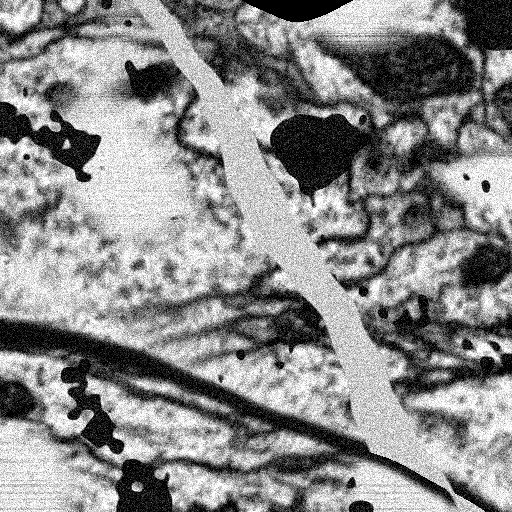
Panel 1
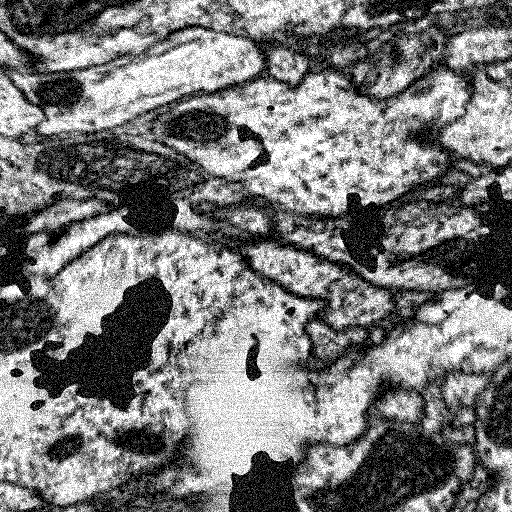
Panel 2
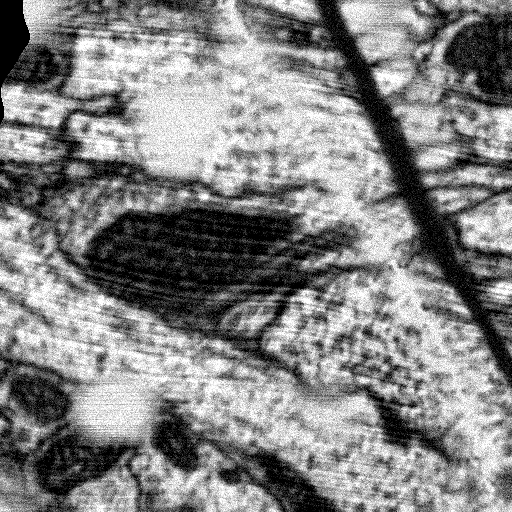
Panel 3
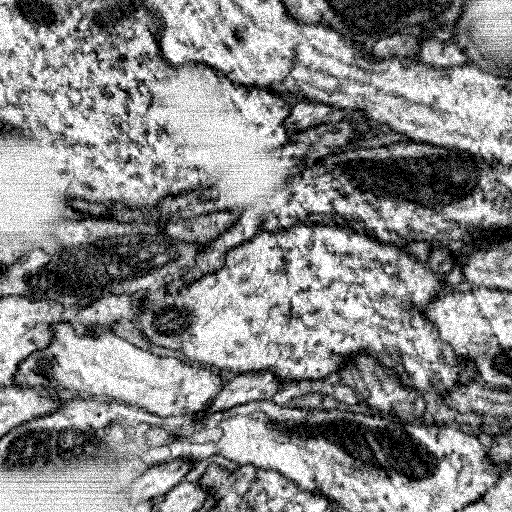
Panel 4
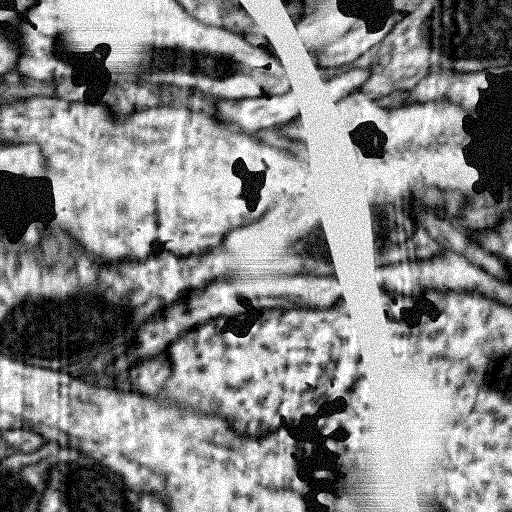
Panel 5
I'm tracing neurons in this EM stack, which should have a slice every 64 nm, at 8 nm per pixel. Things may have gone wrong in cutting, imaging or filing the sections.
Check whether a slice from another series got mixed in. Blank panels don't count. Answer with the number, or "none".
none

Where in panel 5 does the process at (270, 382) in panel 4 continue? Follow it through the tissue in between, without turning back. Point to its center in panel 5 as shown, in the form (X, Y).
(267, 111)

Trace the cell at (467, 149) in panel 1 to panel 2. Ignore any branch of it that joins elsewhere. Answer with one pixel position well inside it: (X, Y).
(459, 388)

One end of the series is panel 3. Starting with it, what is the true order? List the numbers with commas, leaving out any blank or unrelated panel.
3, 5, 4, 2, 1

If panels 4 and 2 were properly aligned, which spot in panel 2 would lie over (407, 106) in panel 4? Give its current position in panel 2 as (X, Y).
(416, 333)

